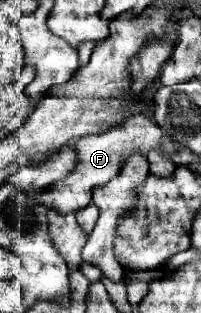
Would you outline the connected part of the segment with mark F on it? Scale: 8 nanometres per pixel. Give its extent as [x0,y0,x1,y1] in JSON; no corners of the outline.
[34,113,168,213]

